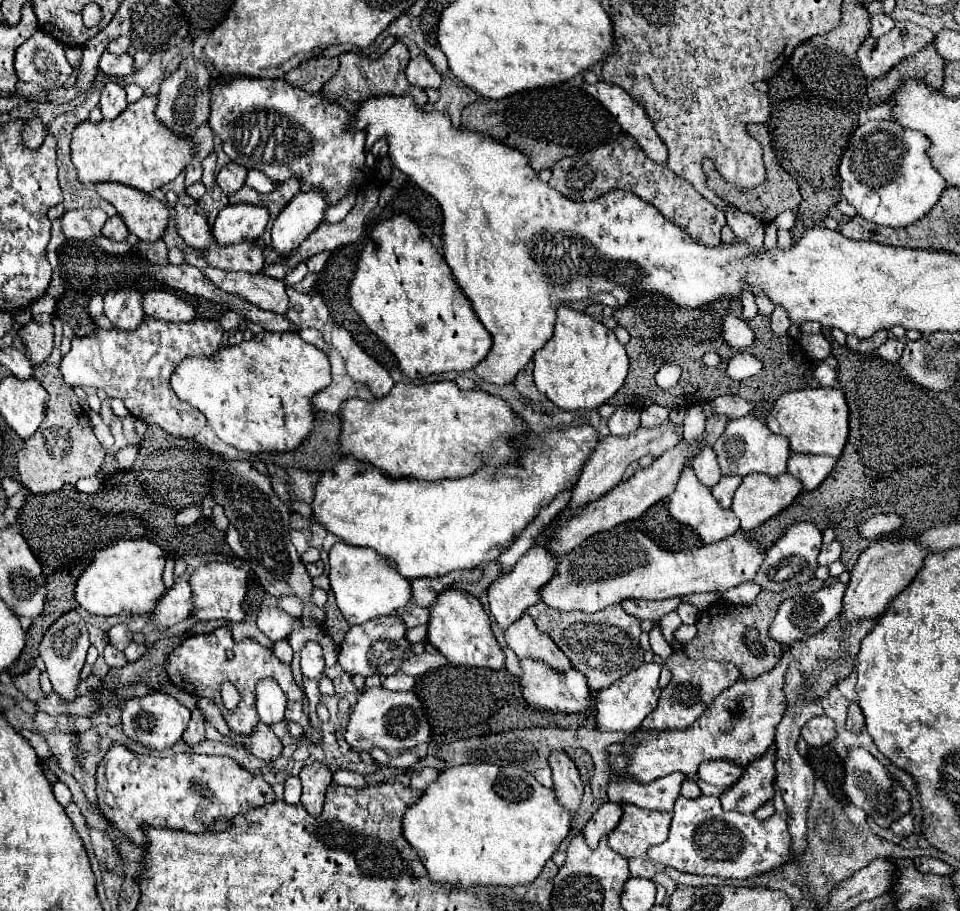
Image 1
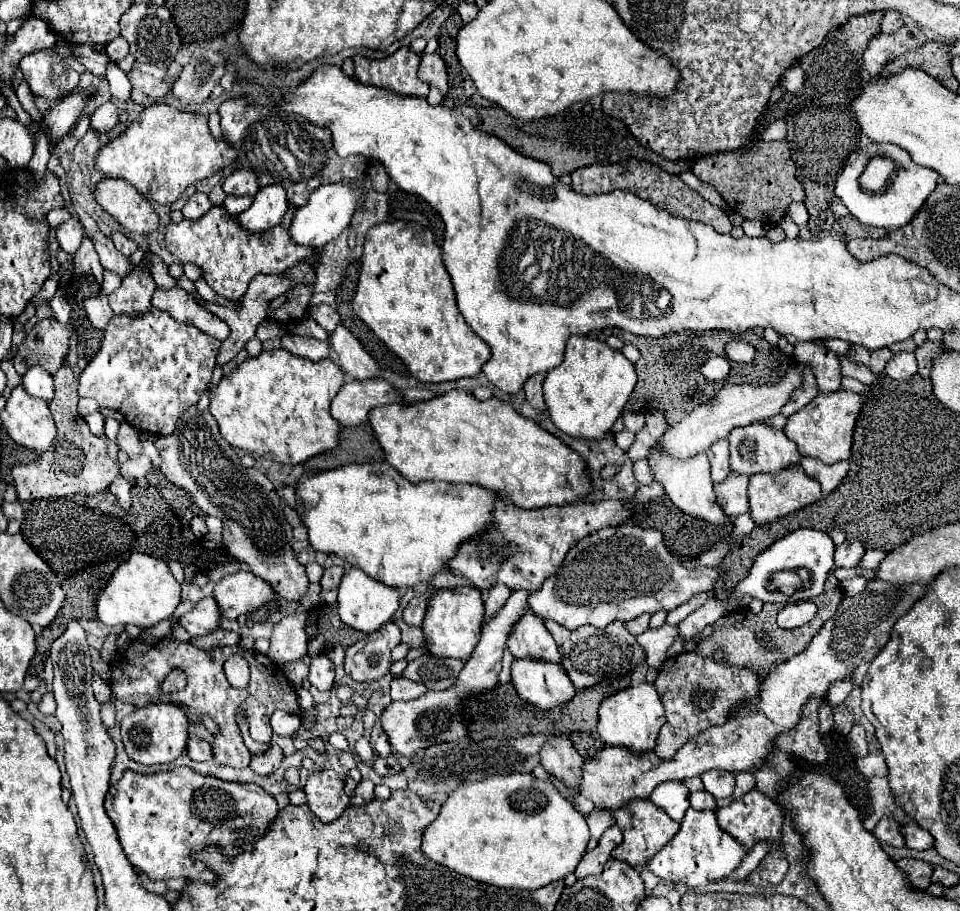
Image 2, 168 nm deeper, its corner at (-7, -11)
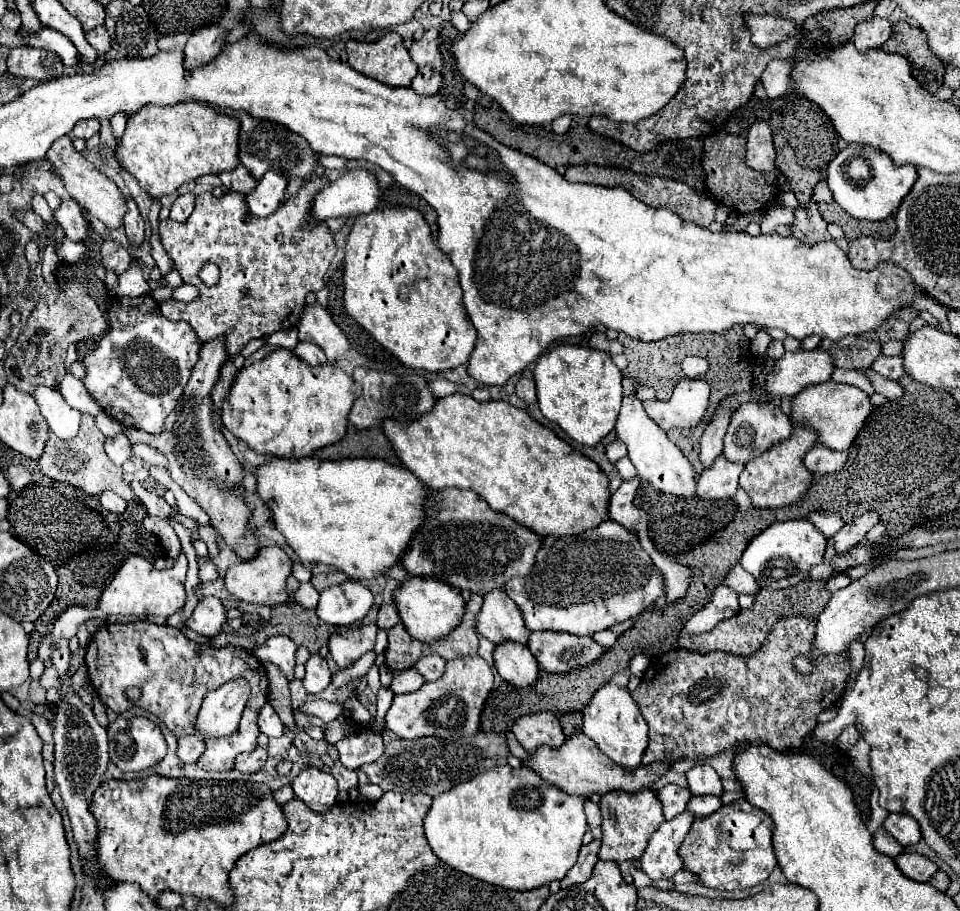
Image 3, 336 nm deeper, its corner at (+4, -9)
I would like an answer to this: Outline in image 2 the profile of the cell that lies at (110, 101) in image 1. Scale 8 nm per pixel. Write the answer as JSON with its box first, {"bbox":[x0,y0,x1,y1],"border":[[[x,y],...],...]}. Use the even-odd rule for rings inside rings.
{"bbox":[90,103,118,133],"border":[[[104,103],[90,115],[90,129],[94,133],[106,133],[118,125],[118,107],[114,103]]]}

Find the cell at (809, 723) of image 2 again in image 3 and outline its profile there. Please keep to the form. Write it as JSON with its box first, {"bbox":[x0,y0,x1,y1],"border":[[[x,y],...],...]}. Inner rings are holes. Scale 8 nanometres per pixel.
{"bbox":[631,617,849,765],"border":[[[787,617],[779,621],[769,633],[767,641],[751,657],[737,657],[721,651],[713,653],[693,653],[685,649],[673,649],[663,655],[655,655],[647,667],[641,685],[631,693],[637,701],[647,725],[649,725],[649,747],[643,757],[643,765],[655,761],[679,761],[685,757],[713,757],[737,743],[769,745],[775,751],[799,749],[803,739],[815,729],[817,715],[839,703],[845,691],[845,677],[849,669],[849,653],[819,657],[813,661],[817,667],[811,675],[799,675],[793,667],[793,657],[811,653],[811,643],[815,637],[815,619]]]}

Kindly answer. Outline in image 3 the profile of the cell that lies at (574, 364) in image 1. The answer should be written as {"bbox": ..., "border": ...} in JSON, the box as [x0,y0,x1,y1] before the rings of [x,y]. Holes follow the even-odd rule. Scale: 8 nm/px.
{"bbox":[535,343,621,445],"border":[[[561,343],[541,355],[535,365],[537,401],[541,413],[559,425],[573,441],[597,445],[613,427],[621,409],[621,371],[605,351]]]}

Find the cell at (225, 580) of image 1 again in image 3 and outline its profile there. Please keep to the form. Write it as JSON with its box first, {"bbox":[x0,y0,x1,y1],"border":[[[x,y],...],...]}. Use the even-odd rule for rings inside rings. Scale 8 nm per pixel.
{"bbox":[223,547,291,605],"border":[[[261,547],[257,557],[251,561],[239,561],[229,567],[229,571],[223,577],[225,589],[239,601],[255,603],[255,605],[281,605],[287,601],[285,593],[285,581],[291,575],[291,559],[281,547]]]}

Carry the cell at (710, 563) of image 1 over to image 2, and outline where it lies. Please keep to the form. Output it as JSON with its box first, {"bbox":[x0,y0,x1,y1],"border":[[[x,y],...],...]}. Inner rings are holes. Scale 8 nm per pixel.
{"bbox":[528,523,712,629],"border":[[[624,523],[616,527],[604,527],[576,543],[568,555],[564,557],[560,571],[556,569],[554,575],[550,575],[542,587],[528,595],[528,607],[534,615],[540,619],[556,621],[558,625],[566,629],[578,629],[582,625],[592,625],[598,629],[604,629],[612,621],[632,621],[642,613],[656,613],[660,609],[674,609],[688,601],[688,597],[700,593],[700,591],[712,591],[712,569],[686,569],[680,565],[680,561],[674,561],[668,553],[662,533],[656,529],[642,529],[634,523]]]}

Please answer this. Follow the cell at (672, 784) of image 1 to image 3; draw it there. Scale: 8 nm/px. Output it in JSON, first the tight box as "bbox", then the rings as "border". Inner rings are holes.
{"bbox":[657,785,691,819],"border":[[[665,785],[657,791],[657,797],[663,805],[665,819],[673,819],[675,815],[679,815],[687,809],[691,793],[689,793],[689,789],[683,789],[679,785]]]}

